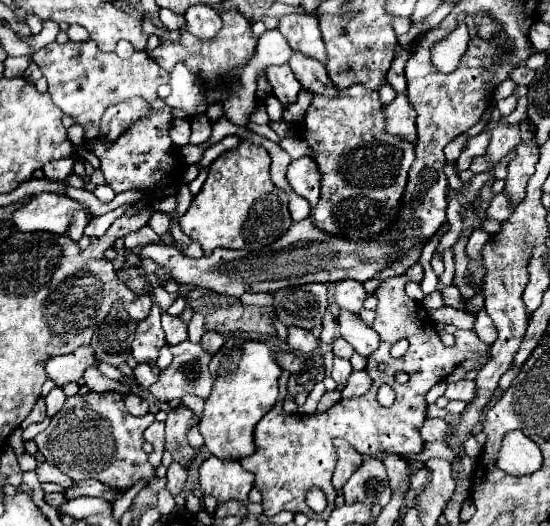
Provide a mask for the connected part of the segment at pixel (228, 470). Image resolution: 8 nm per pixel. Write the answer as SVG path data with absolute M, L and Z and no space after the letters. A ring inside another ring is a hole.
M210 456L200 466L202 492L214 496L218 502L234 498L247 504L252 486L254 486L254 474L244 470L238 460L222 460Z

